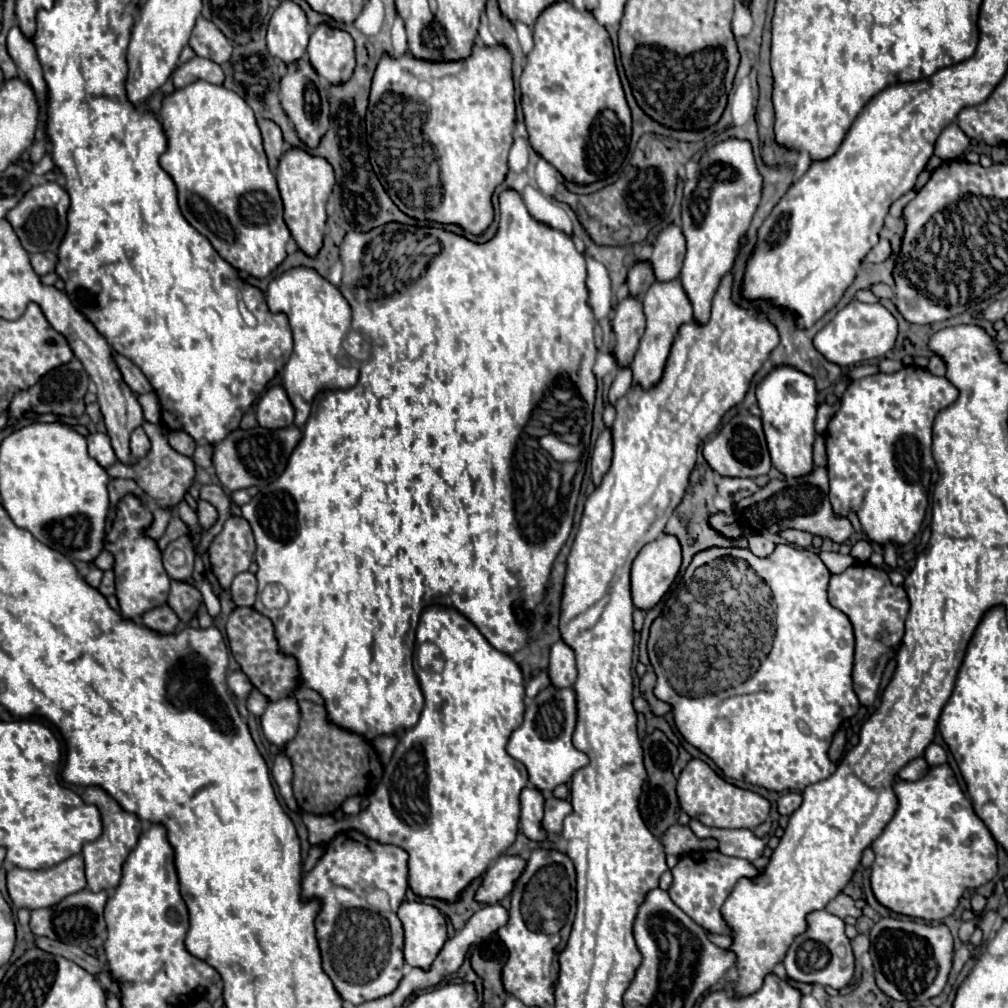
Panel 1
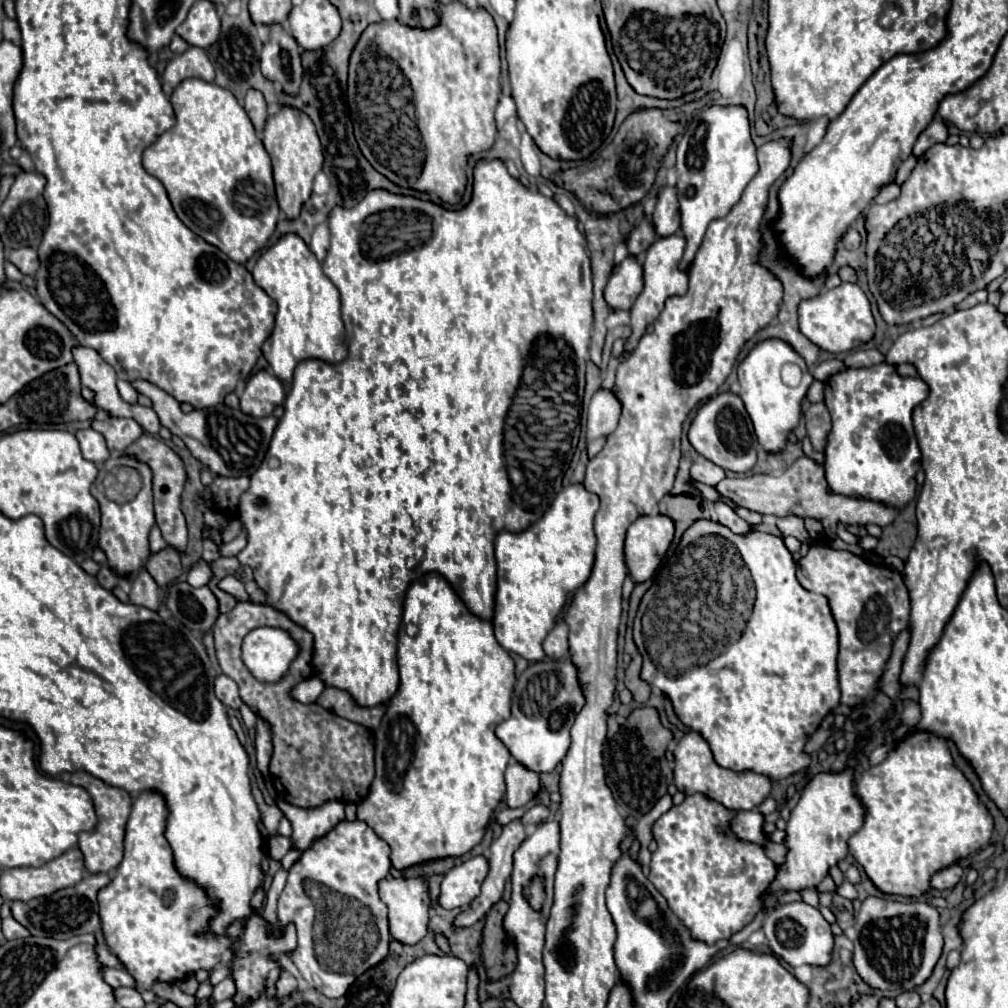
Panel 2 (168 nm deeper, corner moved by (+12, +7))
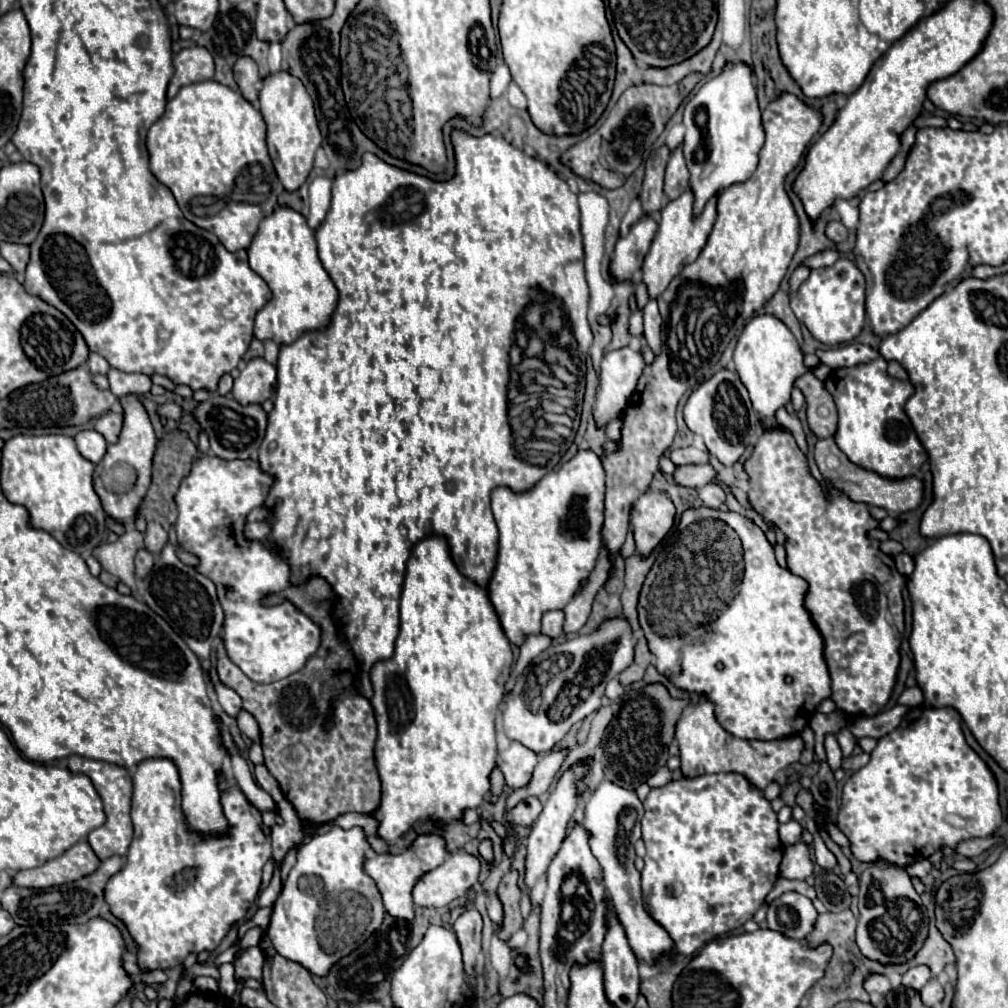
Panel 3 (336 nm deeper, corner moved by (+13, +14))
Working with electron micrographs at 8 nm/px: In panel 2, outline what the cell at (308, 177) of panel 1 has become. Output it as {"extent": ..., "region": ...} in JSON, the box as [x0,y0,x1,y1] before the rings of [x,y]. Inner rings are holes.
{"extent":[262,107,322,219],"region":[[[280,107],[276,115],[270,115],[264,125],[262,143],[272,157],[274,167],[274,181],[276,181],[276,197],[280,209],[286,213],[288,219],[296,219],[304,201],[308,201],[312,193],[312,183],[316,173],[322,169],[322,147],[314,129],[312,119],[296,109],[296,107]]]}

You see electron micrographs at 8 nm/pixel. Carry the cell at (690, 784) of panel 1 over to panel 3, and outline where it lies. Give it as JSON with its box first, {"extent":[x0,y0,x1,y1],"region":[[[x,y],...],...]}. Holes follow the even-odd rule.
{"extent":[675,702,805,790],"region":[[[701,702],[695,706],[693,712],[683,716],[677,722],[675,738],[679,742],[681,772],[685,778],[717,774],[717,772],[737,772],[737,774],[743,774],[747,778],[747,782],[751,786],[755,786],[757,790],[765,790],[767,784],[773,782],[777,772],[781,772],[783,768],[787,768],[793,762],[799,762],[803,746],[805,746],[801,736],[791,736],[791,738],[773,740],[773,742],[731,738],[715,720],[711,702]]]}

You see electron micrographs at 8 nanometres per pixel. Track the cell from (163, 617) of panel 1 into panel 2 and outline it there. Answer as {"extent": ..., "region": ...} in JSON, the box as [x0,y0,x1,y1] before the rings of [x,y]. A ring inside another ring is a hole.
{"extent":[130,569,158,611],"region":[[[140,569],[138,575],[132,579],[132,589],[130,589],[130,601],[134,605],[148,607],[152,611],[158,609],[158,585],[152,579],[152,575],[146,569]]]}

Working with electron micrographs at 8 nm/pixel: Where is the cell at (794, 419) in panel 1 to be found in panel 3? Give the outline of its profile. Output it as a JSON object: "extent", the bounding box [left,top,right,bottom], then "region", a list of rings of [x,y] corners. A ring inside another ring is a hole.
{"extent":[733,314,831,430],"region":[[[769,314],[755,316],[747,322],[747,326],[743,328],[743,332],[737,340],[737,346],[733,352],[733,362],[735,362],[741,382],[749,390],[753,410],[757,412],[761,426],[765,430],[777,428],[775,412],[789,402],[789,396],[791,396],[791,390],[793,390],[793,384],[797,378],[801,378],[807,372],[813,372],[813,374],[817,374],[817,378],[823,380],[825,374],[831,374],[831,368],[825,364],[821,364],[817,368],[807,368],[803,364],[803,352],[795,340],[795,336],[791,334],[791,330],[787,330],[787,326],[783,326],[783,322],[779,322],[779,318],[769,316]]]}

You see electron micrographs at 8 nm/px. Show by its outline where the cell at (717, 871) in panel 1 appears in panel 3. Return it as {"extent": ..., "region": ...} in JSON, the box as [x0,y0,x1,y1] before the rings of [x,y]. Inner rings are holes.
{"extent":[641,774,783,954],"region":[[[703,774],[697,778],[681,778],[679,782],[669,782],[663,788],[655,788],[649,792],[647,800],[645,800],[645,816],[643,816],[643,840],[647,846],[647,854],[645,854],[645,868],[641,870],[641,886],[643,886],[643,898],[647,904],[649,914],[669,932],[669,936],[675,942],[673,952],[675,954],[693,954],[695,950],[699,950],[701,946],[705,946],[707,942],[715,940],[721,934],[727,934],[739,926],[743,926],[763,904],[765,896],[769,894],[769,890],[773,888],[775,880],[779,878],[779,862],[783,856],[783,846],[779,842],[777,836],[777,814],[771,810],[771,804],[763,798],[763,792],[753,788],[741,774]]]}

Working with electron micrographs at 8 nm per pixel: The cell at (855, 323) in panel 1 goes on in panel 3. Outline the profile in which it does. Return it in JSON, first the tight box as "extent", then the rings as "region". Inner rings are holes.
{"extent":[791,258,867,346],"region":[[[839,258],[831,268],[811,270],[811,276],[791,296],[791,310],[797,320],[809,328],[815,340],[837,346],[855,340],[867,320],[865,314],[865,278],[861,270],[847,258]]]}

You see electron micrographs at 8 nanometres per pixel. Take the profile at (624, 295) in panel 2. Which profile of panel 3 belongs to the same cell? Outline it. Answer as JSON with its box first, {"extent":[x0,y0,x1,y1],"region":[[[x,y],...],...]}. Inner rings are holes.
{"extent":[609,216,657,282],"region":[[[641,216],[631,226],[629,234],[617,240],[615,252],[609,264],[609,272],[615,282],[625,282],[641,268],[655,232],[657,232],[655,220],[651,216]]]}

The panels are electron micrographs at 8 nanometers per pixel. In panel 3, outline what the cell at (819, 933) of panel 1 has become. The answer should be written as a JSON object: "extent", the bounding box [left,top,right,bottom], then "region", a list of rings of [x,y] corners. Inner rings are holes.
{"extent":[767,892,817,940],"region":[[[785,892],[775,898],[767,910],[767,928],[779,930],[793,940],[805,940],[815,928],[817,910],[813,902],[799,892]]]}

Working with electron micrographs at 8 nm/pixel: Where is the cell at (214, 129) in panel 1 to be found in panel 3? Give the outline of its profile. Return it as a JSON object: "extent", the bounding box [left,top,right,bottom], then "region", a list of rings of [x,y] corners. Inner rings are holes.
{"extent":[147,80,283,252],"region":[[[215,80],[183,86],[177,96],[167,102],[163,118],[147,132],[147,152],[151,172],[173,192],[183,216],[195,226],[215,234],[229,252],[249,248],[259,222],[275,210],[277,198],[283,192],[267,152],[265,122],[259,110],[253,108],[241,94]]]}

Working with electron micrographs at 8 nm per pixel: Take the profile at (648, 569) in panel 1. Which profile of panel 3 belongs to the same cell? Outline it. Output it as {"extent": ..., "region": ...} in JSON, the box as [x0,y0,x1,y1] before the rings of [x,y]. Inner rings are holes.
{"extent":[631,492,675,558],"region":[[[645,492],[631,510],[631,530],[637,554],[647,558],[673,526],[675,506],[665,492]]]}

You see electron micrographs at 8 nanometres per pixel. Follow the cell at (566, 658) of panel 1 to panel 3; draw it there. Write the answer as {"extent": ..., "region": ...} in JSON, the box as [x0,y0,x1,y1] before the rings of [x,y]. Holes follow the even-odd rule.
{"extent":[541,610,565,640],"region":[[[553,610],[553,612],[545,612],[543,614],[543,628],[541,632],[547,634],[549,638],[557,640],[563,636],[563,618],[565,614],[561,610]]]}

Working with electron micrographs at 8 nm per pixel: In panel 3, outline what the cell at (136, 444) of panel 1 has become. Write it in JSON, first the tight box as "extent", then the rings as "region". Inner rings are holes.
{"extent":[95,410,123,444],"region":[[[109,410],[107,414],[97,418],[95,430],[101,432],[109,444],[115,444],[119,434],[121,434],[121,430],[123,430],[123,414],[115,412],[115,410]]]}

